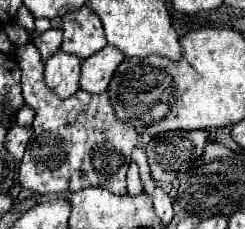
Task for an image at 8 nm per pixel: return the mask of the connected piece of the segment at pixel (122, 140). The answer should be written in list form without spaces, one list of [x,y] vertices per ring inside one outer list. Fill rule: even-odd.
[[[32,44],[18,46],[18,66],[22,70],[22,96],[36,116],[34,134],[20,162],[20,186],[36,194],[72,194],[80,188],[102,186],[116,196],[126,196],[126,170],[132,162],[132,150],[138,146],[138,134],[132,126],[120,122],[106,94],[78,90],[70,98],[58,98],[44,84],[44,62]]]

